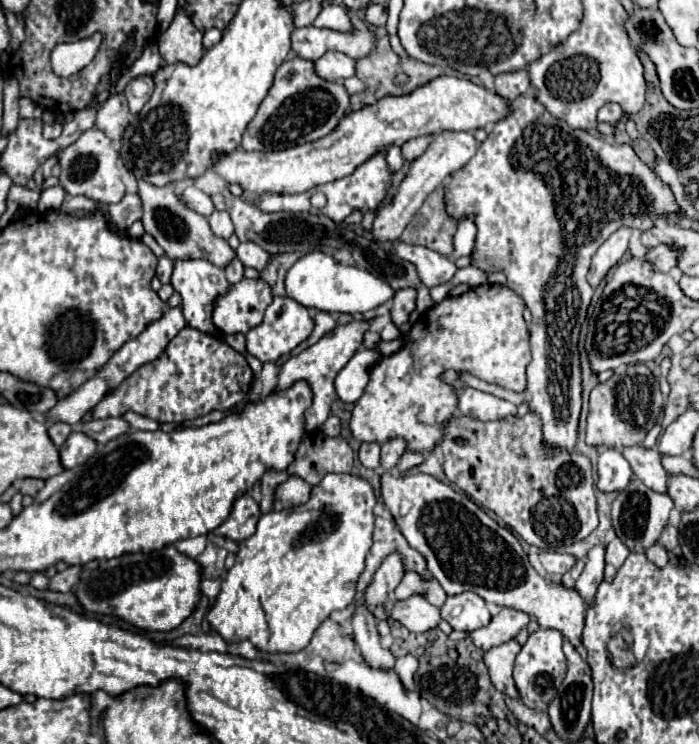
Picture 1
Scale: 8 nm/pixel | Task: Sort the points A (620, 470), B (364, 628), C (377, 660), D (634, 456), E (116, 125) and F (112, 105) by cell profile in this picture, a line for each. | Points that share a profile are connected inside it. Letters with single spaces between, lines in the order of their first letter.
A
B C
D
E F

